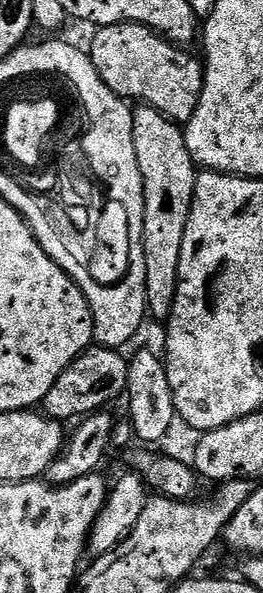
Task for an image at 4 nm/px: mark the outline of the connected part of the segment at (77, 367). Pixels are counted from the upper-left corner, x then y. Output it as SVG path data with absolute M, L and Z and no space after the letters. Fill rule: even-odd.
M95 345L86 349L49 387L41 402L41 409L46 416L60 423L74 422L92 413L106 410L119 396L127 393L128 358L118 349L106 349L103 345ZM75 417L75 418L74 418Z

